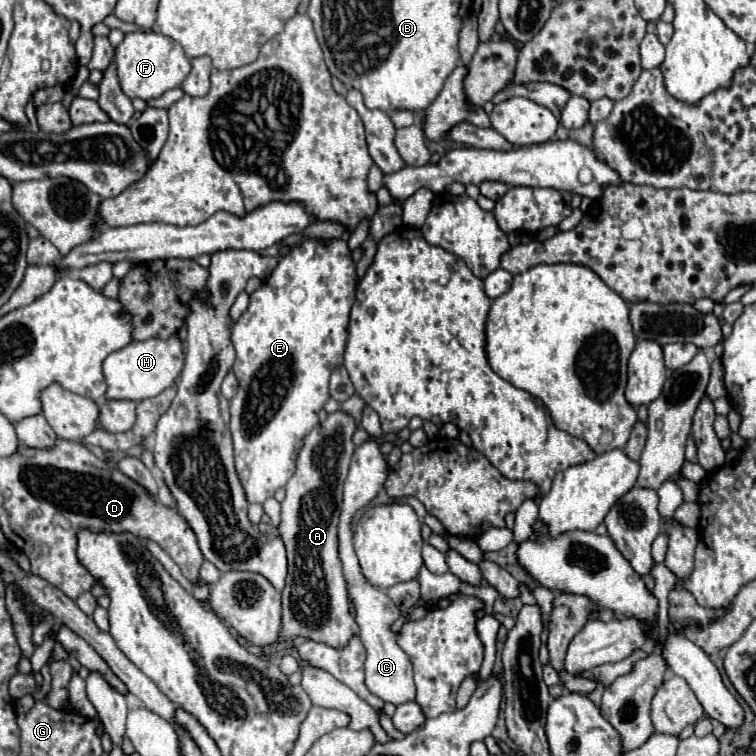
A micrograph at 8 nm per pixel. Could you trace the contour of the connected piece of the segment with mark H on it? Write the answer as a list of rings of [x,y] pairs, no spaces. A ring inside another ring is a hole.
[[[178,334],[170,338],[150,338],[144,342],[132,342],[122,350],[112,352],[104,360],[104,376],[106,376],[106,398],[110,400],[146,400],[158,396],[162,390],[170,388],[184,366],[184,344]]]

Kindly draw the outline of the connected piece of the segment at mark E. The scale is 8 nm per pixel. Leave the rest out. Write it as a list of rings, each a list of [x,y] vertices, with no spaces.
[[[302,240],[300,244],[296,244],[292,248],[292,252],[288,256],[284,256],[280,260],[280,264],[276,266],[276,270],[262,282],[262,288],[256,290],[252,296],[250,296],[250,304],[248,304],[248,310],[240,316],[240,320],[234,324],[232,328],[232,344],[236,348],[236,362],[234,362],[234,374],[238,378],[238,392],[236,396],[230,400],[230,430],[232,430],[232,438],[234,438],[234,460],[236,460],[236,472],[238,472],[238,478],[244,486],[244,492],[246,492],[246,500],[250,504],[264,504],[268,498],[274,496],[274,492],[278,488],[282,488],[292,472],[296,470],[296,456],[298,456],[298,450],[302,448],[304,444],[304,436],[318,424],[318,412],[322,410],[324,402],[330,398],[328,394],[328,378],[332,374],[332,370],[336,366],[342,364],[342,354],[344,354],[344,348],[346,348],[346,328],[348,328],[348,316],[350,316],[350,308],[354,304],[354,292],[356,292],[356,266],[352,262],[352,254],[346,246],[346,242],[342,240],[328,240],[328,246],[322,246],[318,240]]]

